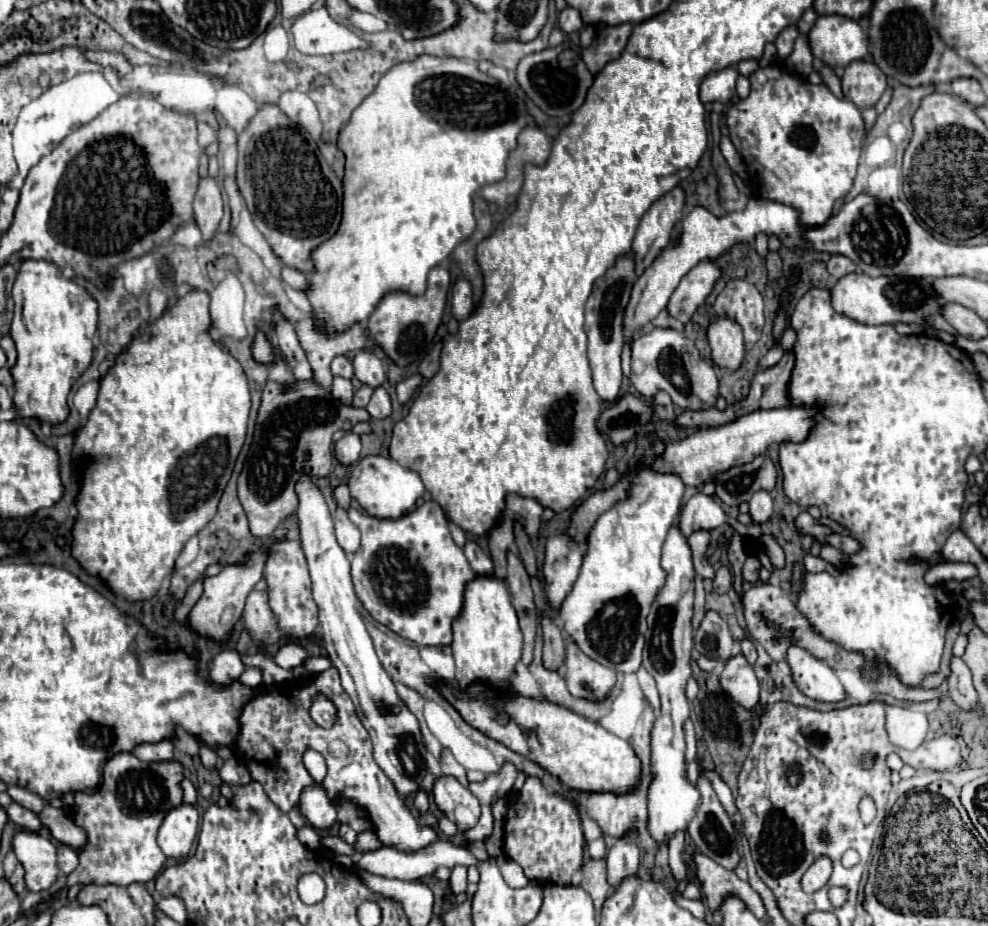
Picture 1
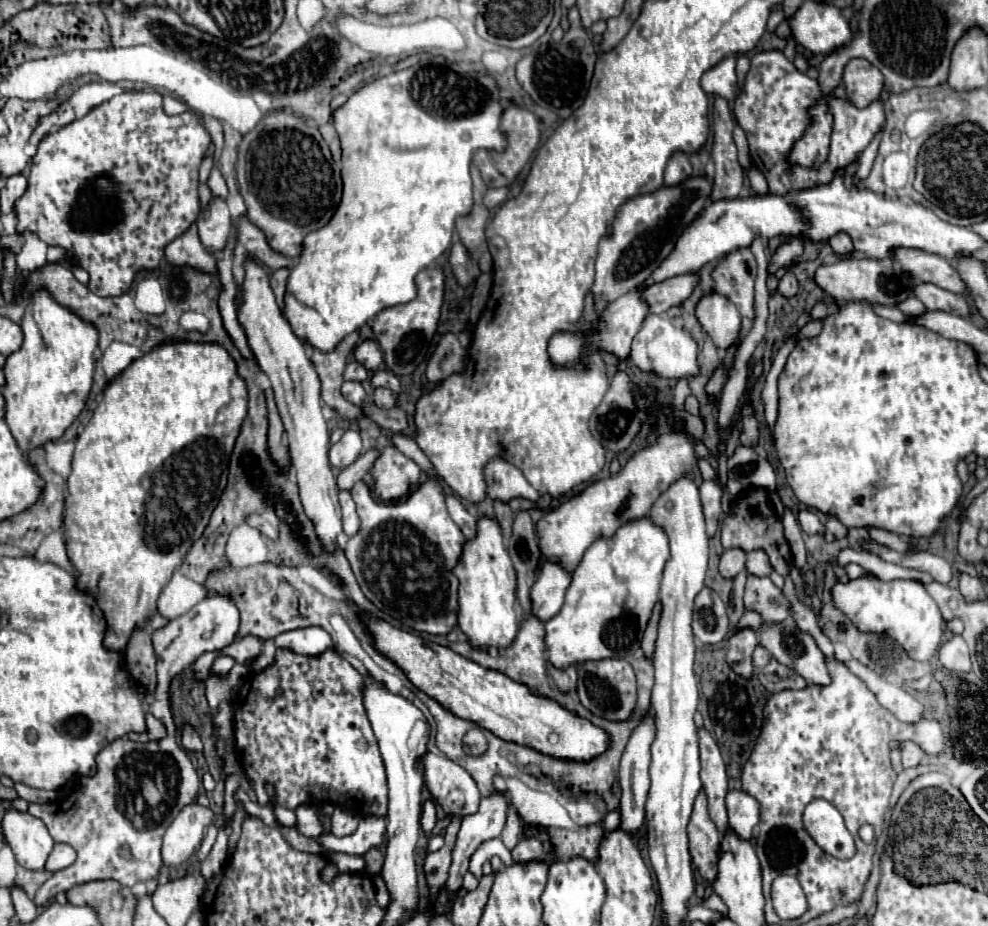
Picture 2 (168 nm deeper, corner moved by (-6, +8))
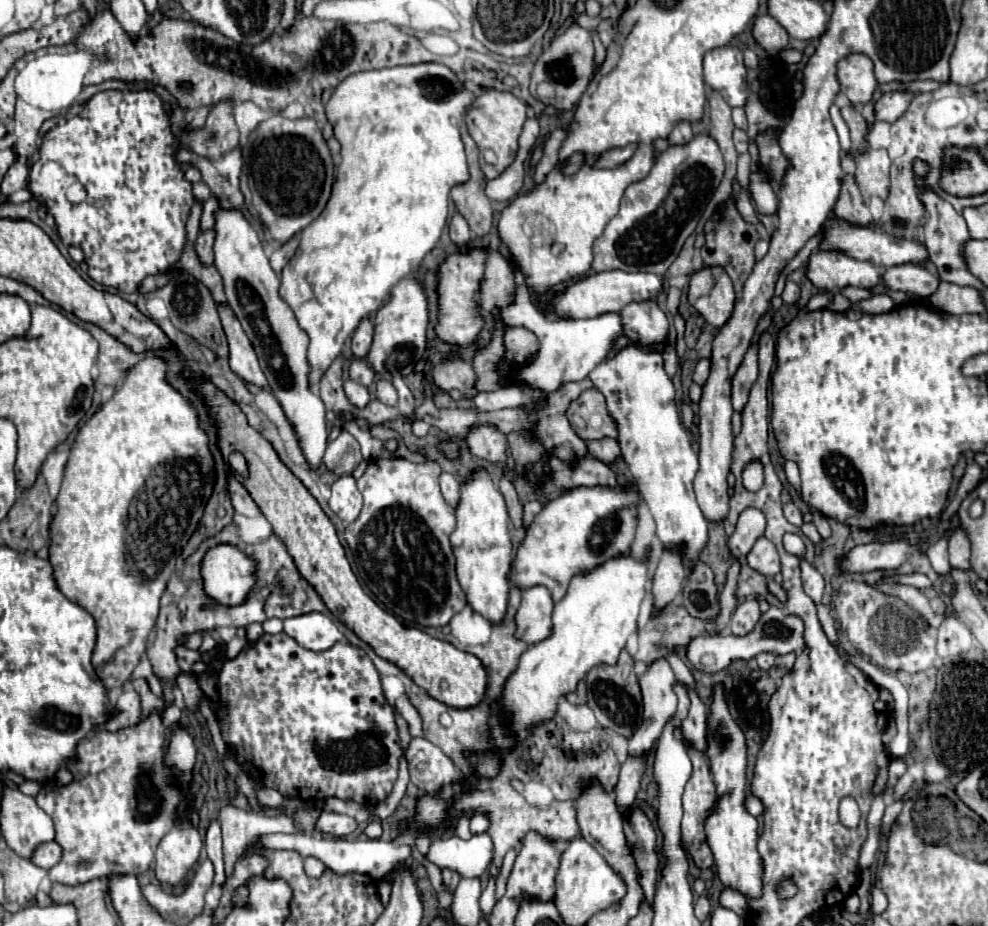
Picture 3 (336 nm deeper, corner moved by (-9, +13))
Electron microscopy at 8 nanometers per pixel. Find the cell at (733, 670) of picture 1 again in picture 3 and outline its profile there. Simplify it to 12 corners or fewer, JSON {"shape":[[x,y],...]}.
{"shape":[[744,600],[732,614],[730,632],[746,636],[760,620],[758,602]]}

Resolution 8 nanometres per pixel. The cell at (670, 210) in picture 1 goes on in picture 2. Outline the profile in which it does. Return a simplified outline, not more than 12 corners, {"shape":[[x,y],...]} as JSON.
{"shape":[[673,153],[665,169],[665,185],[691,177],[687,153]]}

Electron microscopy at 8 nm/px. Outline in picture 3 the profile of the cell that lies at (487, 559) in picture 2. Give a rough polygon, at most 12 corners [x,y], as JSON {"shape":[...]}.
{"shape":[[486,470],[462,488],[450,534],[468,606],[502,624],[512,542]]}

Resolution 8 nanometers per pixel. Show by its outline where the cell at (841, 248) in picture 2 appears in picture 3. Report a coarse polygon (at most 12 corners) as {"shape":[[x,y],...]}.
{"shape":[[842,158],[844,186],[834,206],[850,226],[870,224],[868,204],[854,182],[856,162]]}

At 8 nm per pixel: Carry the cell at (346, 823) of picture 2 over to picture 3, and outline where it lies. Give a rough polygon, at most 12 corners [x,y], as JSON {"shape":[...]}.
{"shape":[[322,812],[318,832],[346,838],[358,822],[346,814]]}

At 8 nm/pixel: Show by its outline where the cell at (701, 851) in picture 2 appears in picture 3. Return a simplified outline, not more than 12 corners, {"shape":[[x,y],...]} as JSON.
{"shape":[[690,748],[682,840],[696,866],[714,864],[704,822],[718,800],[706,756]]}

